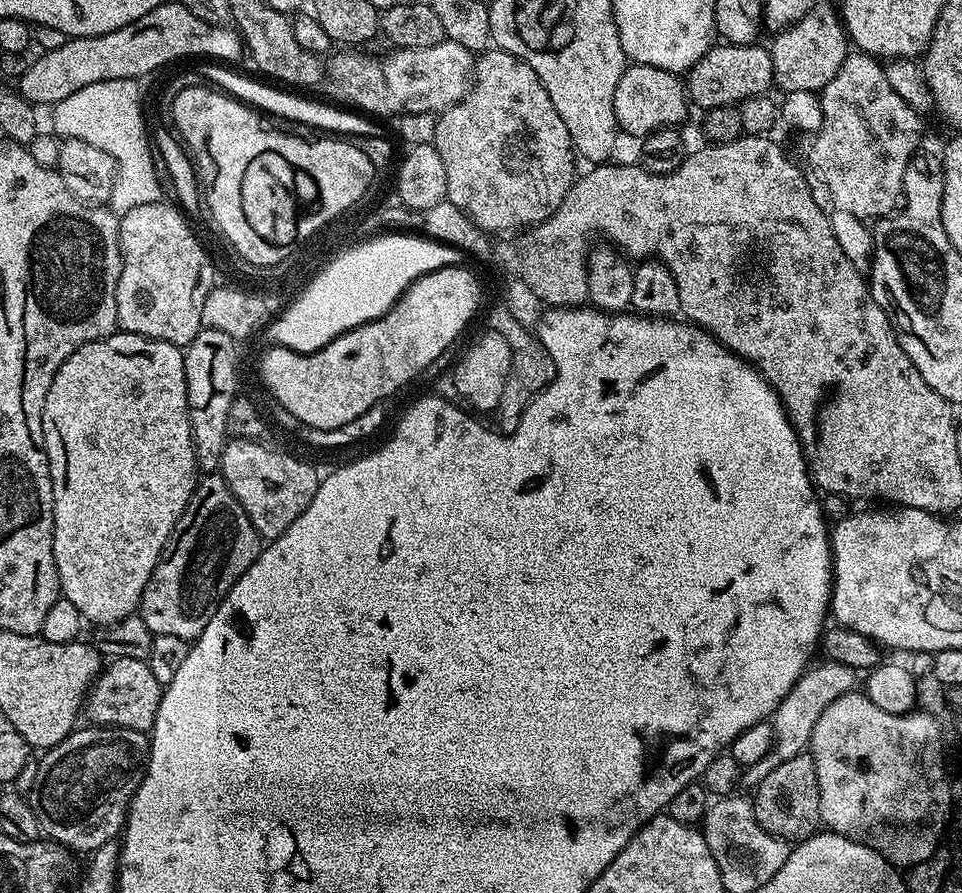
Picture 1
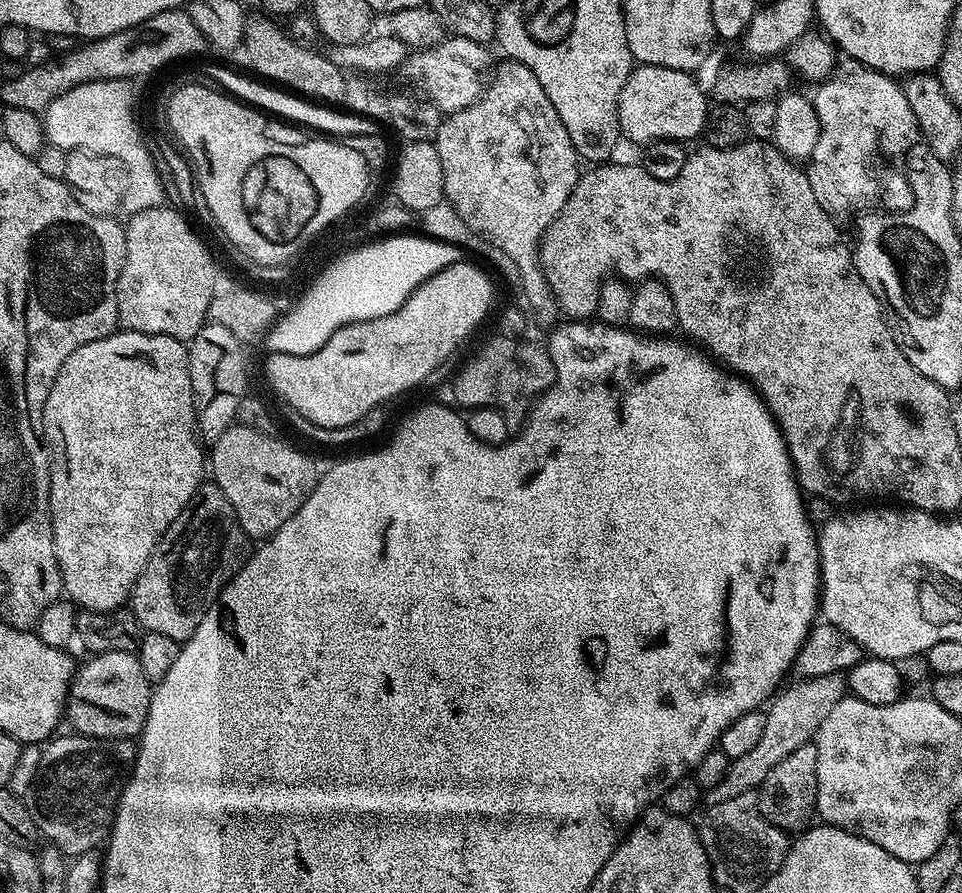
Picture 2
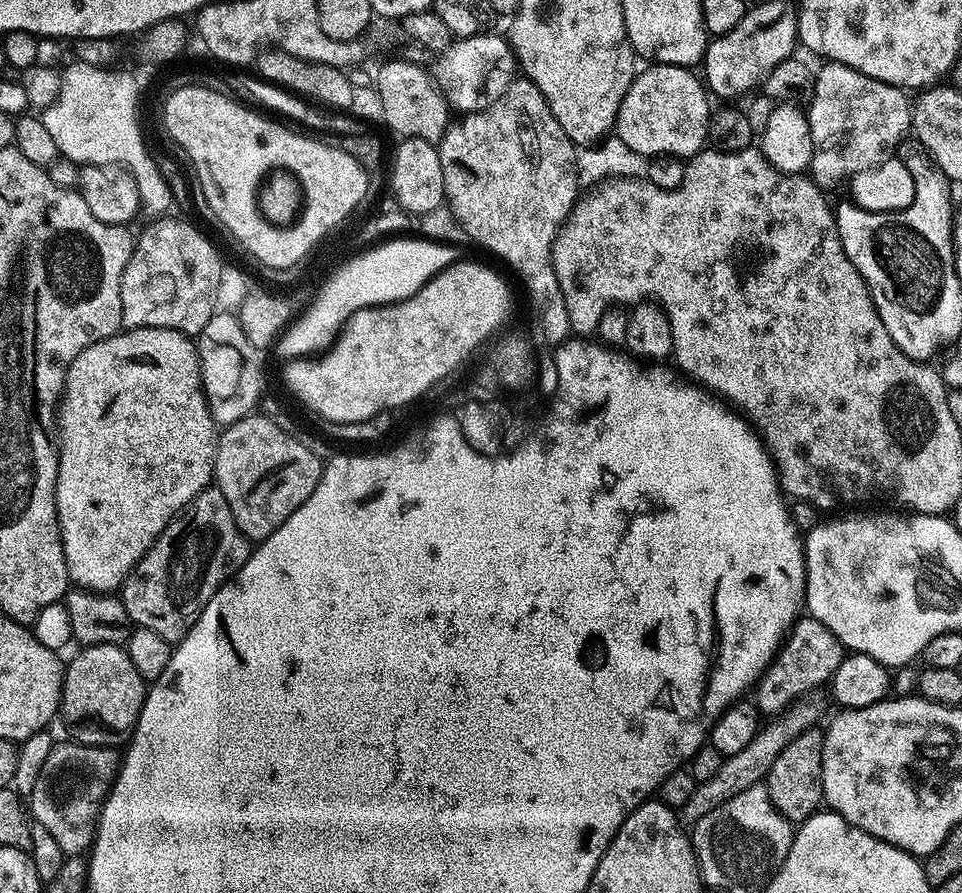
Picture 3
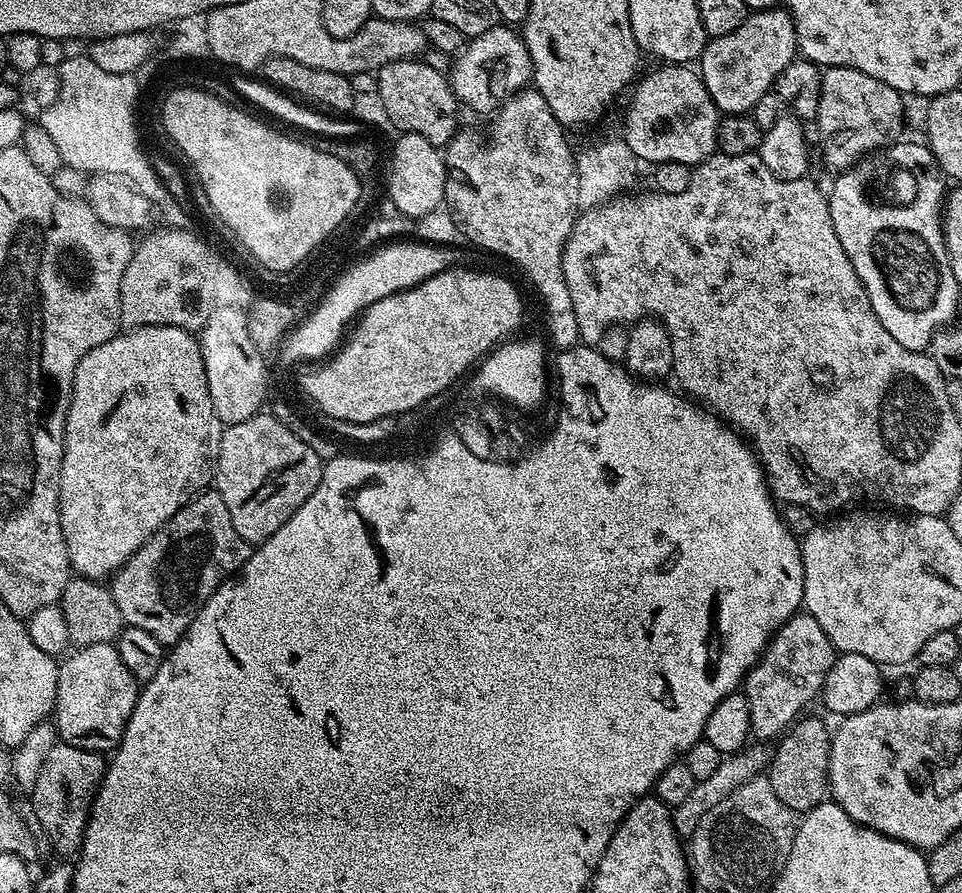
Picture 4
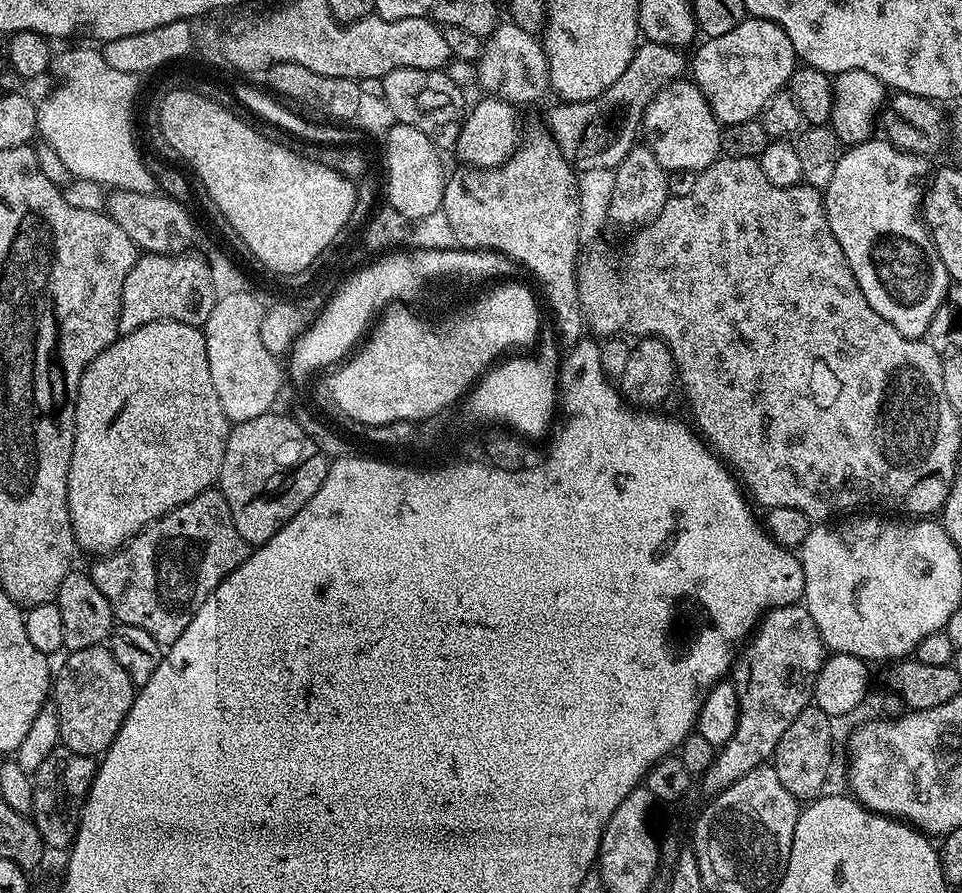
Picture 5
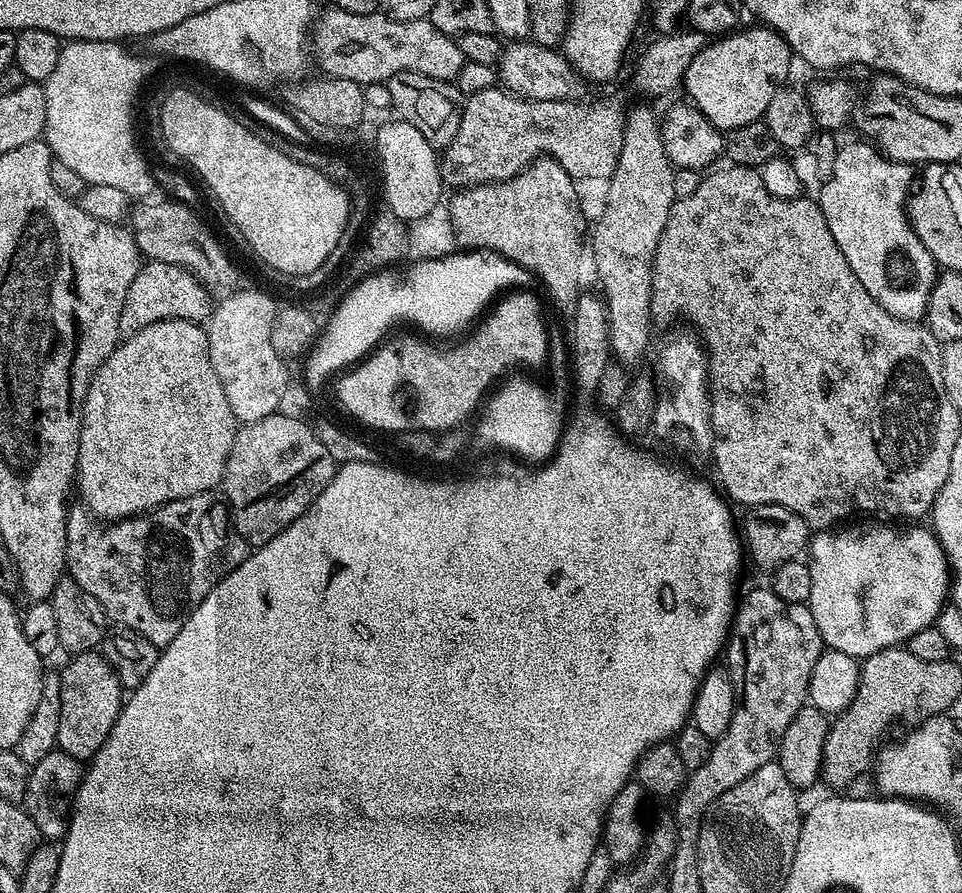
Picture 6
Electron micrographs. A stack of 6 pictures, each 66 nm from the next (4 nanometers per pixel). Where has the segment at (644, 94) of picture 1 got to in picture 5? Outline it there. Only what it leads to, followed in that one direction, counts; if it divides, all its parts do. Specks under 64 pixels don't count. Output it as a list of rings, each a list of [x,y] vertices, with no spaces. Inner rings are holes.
[[[681,78],[675,80],[672,84],[667,84],[644,108],[644,118],[642,121],[643,139],[644,136],[648,139],[646,141],[647,147],[652,150],[658,162],[668,172],[690,170],[699,174],[705,168],[709,168],[721,155],[721,131],[722,125],[716,119],[714,110],[710,110],[710,102],[706,102],[702,90],[698,90],[698,86],[688,78]]]

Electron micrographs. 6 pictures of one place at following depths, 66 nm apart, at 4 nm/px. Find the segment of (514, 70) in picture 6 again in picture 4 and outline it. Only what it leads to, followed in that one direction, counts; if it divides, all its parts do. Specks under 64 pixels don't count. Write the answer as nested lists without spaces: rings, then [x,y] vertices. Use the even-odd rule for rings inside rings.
[[[497,26],[486,30],[486,34],[471,37],[453,60],[456,61],[450,71],[452,93],[463,107],[465,104],[476,112],[491,113],[499,109],[515,92],[533,83],[532,63],[524,37],[512,26]]]

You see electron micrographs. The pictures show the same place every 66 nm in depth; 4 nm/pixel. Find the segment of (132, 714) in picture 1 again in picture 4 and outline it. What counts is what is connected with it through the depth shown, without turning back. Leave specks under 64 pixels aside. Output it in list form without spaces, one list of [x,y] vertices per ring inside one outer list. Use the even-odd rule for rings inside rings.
[[[95,643],[73,651],[59,665],[54,725],[59,739],[79,749],[111,751],[124,736],[137,704],[140,682],[122,662],[113,643]]]

